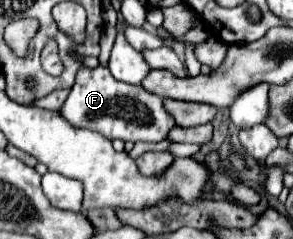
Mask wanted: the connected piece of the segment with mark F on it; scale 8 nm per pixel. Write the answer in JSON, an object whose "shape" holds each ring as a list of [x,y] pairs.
{"shape":[[[97,66],[95,70],[81,68],[75,80],[75,86],[67,98],[67,102],[61,108],[63,118],[73,124],[75,128],[87,128],[101,132],[105,138],[115,140],[131,140],[131,142],[161,142],[169,136],[169,132],[175,128],[173,116],[163,106],[163,98],[143,90],[141,86],[131,86],[125,82],[119,82],[111,76],[109,68]]]}

